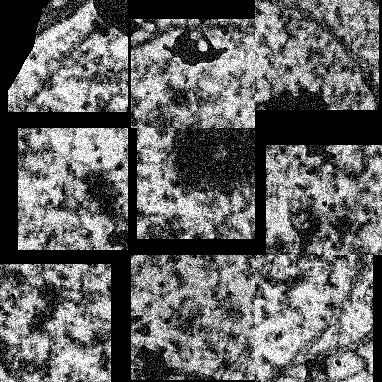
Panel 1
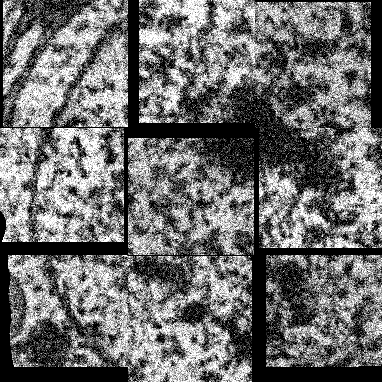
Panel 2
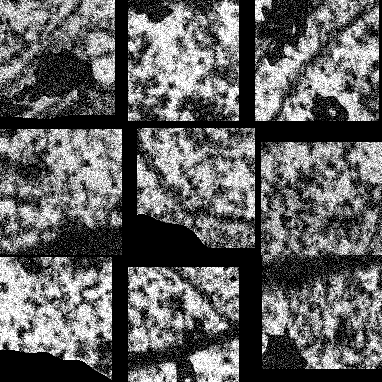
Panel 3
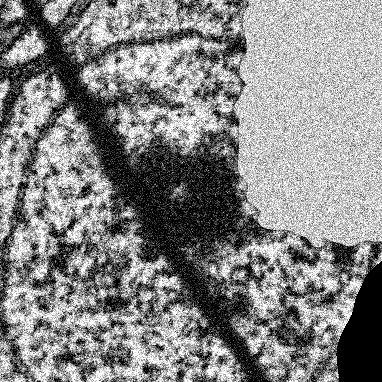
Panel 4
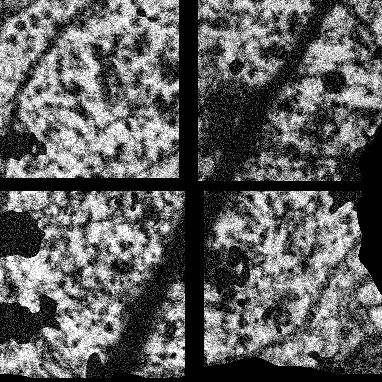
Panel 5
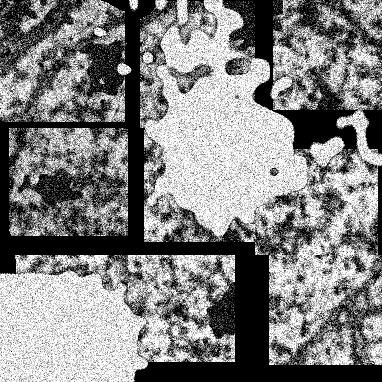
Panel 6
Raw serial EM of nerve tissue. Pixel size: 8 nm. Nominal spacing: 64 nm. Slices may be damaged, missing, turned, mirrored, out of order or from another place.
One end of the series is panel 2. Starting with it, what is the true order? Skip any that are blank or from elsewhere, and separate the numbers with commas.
2, 5, 4, 3, 1, 6

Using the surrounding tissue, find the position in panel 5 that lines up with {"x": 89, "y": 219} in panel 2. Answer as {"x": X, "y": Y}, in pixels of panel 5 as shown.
{"x": 65, "y": 224}

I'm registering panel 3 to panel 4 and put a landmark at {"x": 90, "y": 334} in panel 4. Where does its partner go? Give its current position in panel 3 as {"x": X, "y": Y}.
{"x": 327, "y": 362}

